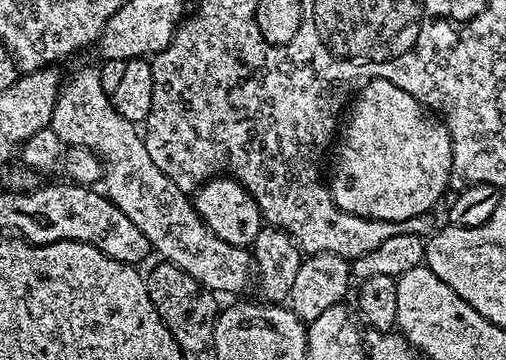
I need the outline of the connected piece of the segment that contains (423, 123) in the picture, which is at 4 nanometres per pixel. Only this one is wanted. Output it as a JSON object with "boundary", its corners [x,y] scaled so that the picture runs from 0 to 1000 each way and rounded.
{"boundary":[[[739,219],[704,261],[662,414],[664,472],[656,492],[652,481],[660,564],[668,564],[676,586],[731,614],[812,617],[816,603],[860,583],[893,503],[893,389],[875,333],[826,286],[818,264],[794,253],[794,242],[779,242],[779,231],[763,219]]]}

